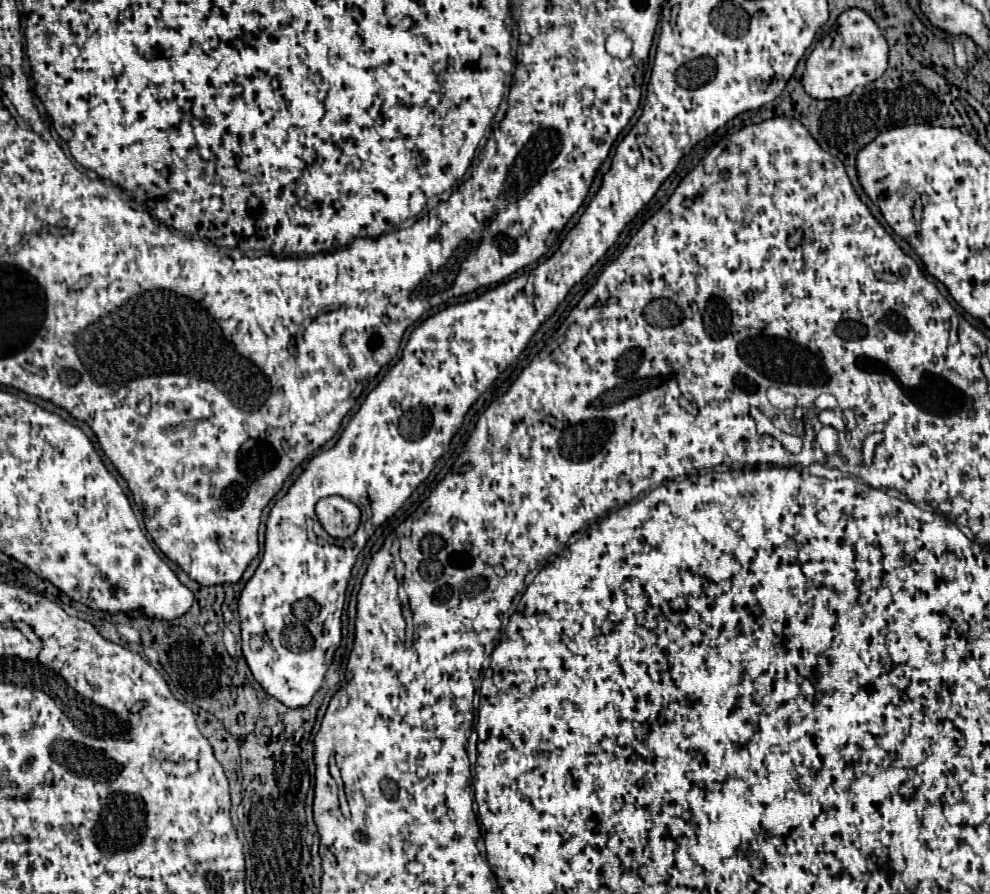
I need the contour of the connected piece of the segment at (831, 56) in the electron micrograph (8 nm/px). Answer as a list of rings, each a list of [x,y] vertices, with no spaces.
[[[848,8],[846,12],[842,12],[838,16],[838,28],[840,32],[836,34],[832,46],[828,50],[824,50],[822,46],[816,46],[812,50],[812,54],[808,56],[806,60],[806,72],[802,76],[802,82],[804,82],[804,90],[812,96],[812,98],[818,98],[818,100],[834,100],[834,98],[842,98],[842,96],[848,96],[854,88],[858,86],[866,86],[870,82],[874,82],[876,78],[880,78],[888,66],[888,42],[886,38],[882,36],[878,24],[872,20],[872,16],[868,16],[864,10],[860,8]]]

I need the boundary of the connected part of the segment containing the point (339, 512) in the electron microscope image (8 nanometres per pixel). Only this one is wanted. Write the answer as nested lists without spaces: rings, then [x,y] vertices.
[[[328,496],[316,504],[316,514],[324,530],[334,538],[348,538],[360,524],[360,510],[342,496]]]

